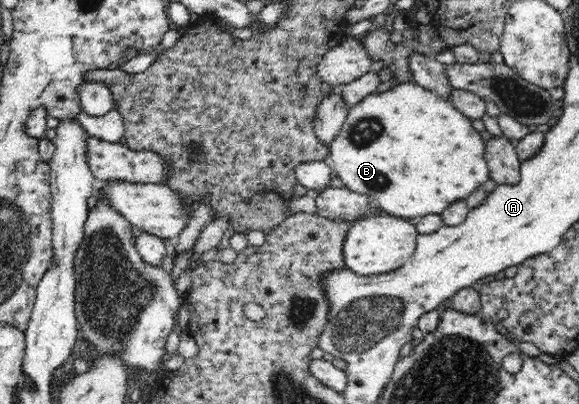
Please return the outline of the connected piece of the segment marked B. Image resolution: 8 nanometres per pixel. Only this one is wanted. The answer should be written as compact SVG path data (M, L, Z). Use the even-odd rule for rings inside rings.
M401 82L392 86L384 92L374 92L364 97L357 105L350 106L347 112L344 125L340 129L340 133L332 139L329 145L329 153L334 162L334 173L339 179L339 184L348 188L350 191L366 195L370 197L379 209L385 215L393 215L399 218L412 219L413 217L424 217L424 215L442 213L450 204L458 199L466 199L470 193L479 189L490 177L489 169L484 159L484 141L480 136L480 132L472 127L471 120L459 113L452 103L442 99L435 92L420 87L416 82Z

